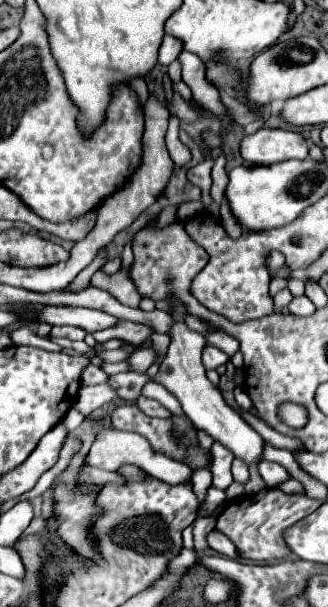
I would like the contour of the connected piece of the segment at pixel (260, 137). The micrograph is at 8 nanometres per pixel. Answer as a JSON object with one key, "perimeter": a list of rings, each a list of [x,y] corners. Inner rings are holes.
{"perimeter":[[[258,129],[242,139],[240,153],[246,161],[256,165],[308,159],[308,141],[302,133],[286,129]]]}

